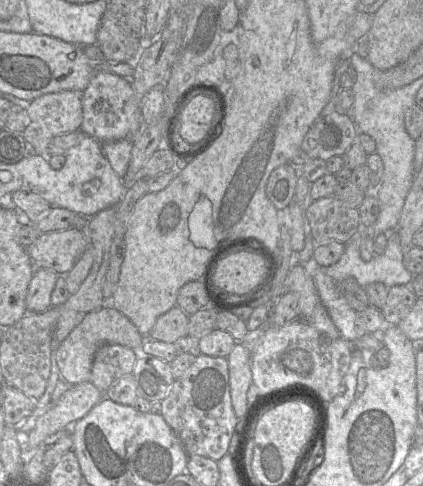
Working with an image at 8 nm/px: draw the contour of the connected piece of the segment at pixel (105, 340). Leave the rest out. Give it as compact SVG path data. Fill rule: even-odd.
M106 303L103 307L86 314L82 322L59 344L56 360L61 378L69 385L90 380L95 353L103 344L120 344L140 352L144 341L145 337L130 319L111 304Z

